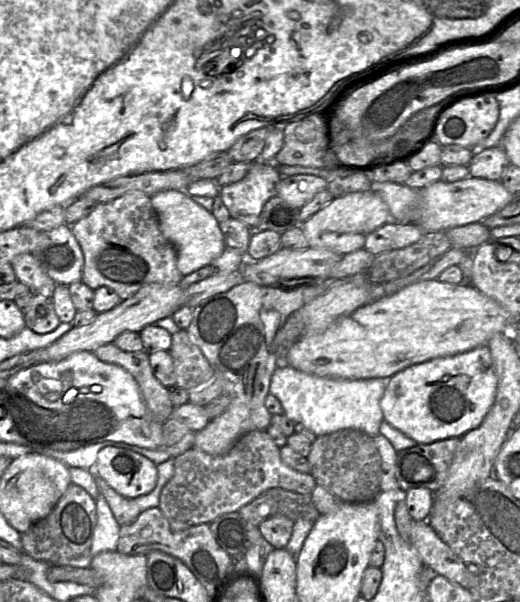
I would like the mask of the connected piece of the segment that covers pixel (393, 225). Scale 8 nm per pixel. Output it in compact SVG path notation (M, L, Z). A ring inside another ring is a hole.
M389 221L367 235L364 250L375 257L381 253L402 249L418 242L425 234L417 224Z

